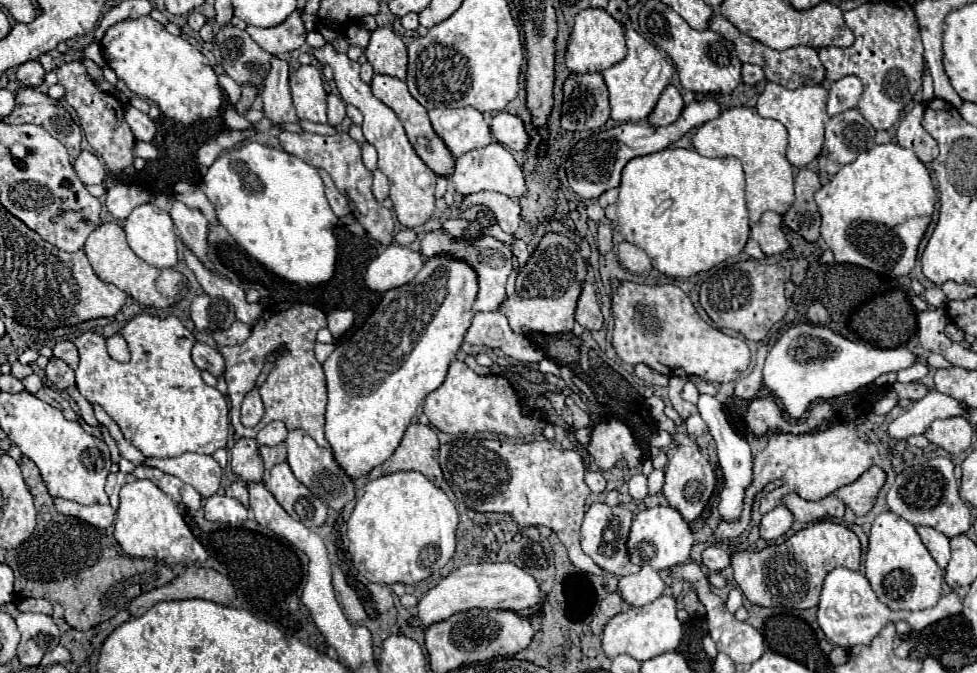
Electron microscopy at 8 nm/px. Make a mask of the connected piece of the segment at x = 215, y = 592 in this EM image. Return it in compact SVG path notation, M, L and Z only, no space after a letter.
M189 566L183 576L177 576L167 586L155 588L151 592L133 598L129 602L129 612L131 616L139 616L161 600L185 600L185 598L203 598L227 606L235 598L235 588L229 582L229 578L219 574L217 570Z

